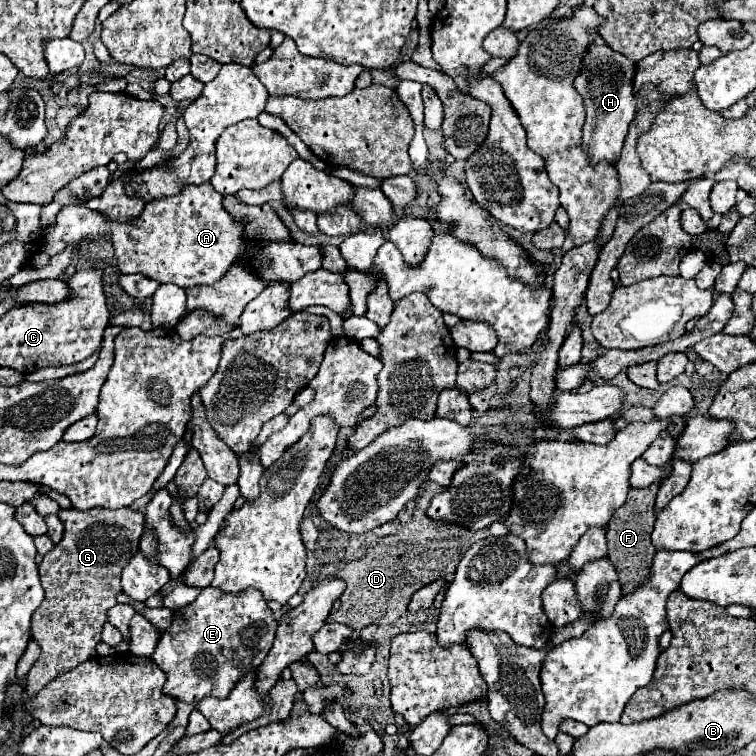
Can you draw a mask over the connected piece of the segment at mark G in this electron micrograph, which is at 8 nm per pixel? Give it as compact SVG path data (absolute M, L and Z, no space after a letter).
M68 508L60 510L58 518L64 522L64 538L38 564L46 596L32 616L32 638L42 648L42 654L28 672L28 696L36 696L62 672L96 656L96 644L100 642L106 612L116 606L116 594L122 592L122 568L130 562L134 552L138 552L138 542L144 532L144 514L132 512L130 508L94 508L86 512Z

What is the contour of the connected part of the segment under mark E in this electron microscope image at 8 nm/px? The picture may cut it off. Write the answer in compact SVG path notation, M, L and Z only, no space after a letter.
M212 586L204 588L194 602L174 612L170 628L156 646L152 660L166 674L162 692L192 706L206 696L226 698L242 674L262 664L272 648L276 626L278 620L258 590L224 594Z

